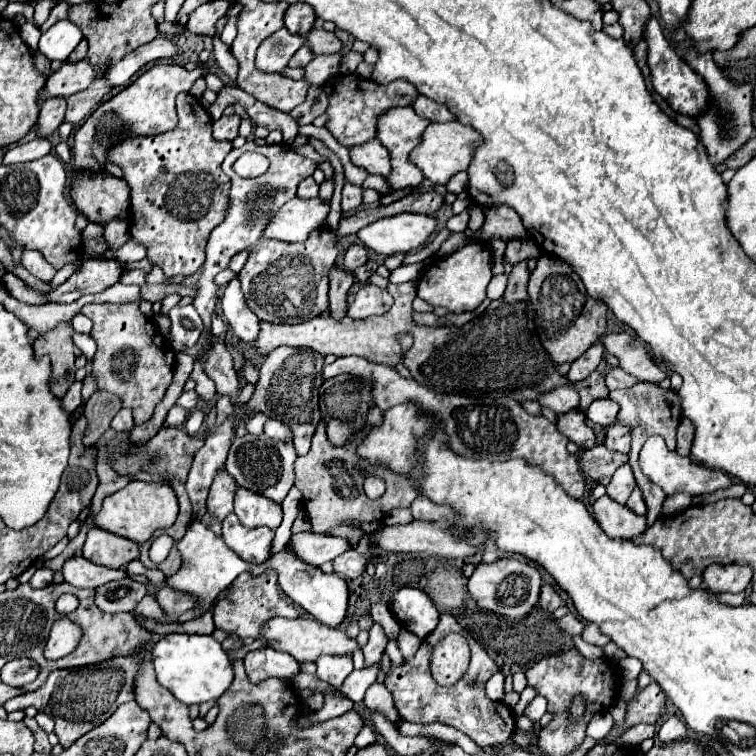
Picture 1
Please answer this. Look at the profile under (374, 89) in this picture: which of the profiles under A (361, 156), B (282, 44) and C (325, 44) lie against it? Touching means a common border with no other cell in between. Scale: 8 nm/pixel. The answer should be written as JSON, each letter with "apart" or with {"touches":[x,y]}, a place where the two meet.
{"A":{"touches":[363,143]},"B":"apart","C":"apart"}

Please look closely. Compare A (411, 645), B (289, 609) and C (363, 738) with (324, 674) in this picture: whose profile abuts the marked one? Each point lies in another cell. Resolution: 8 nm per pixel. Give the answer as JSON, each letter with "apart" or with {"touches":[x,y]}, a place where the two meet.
{"A":"apart","B":"apart","C":"apart"}

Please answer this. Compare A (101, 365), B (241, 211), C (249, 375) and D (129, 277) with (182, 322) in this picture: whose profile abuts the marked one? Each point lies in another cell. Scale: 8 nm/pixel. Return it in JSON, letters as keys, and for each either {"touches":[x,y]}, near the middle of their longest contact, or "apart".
{"A":{"touches":[171,347]},"B":{"touches":[198,314]},"C":"apart","D":"apart"}

